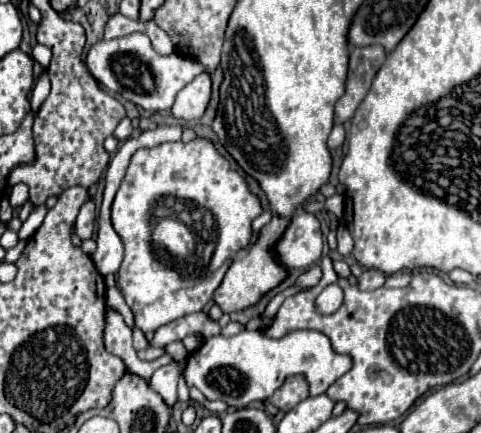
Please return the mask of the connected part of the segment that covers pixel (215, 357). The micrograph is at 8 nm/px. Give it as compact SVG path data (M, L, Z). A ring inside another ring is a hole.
M242 330L236 336L212 336L196 352L186 358L186 384L196 386L210 400L224 400L228 406L246 408L252 402L268 400L288 378L304 376L310 386L310 396L324 394L332 382L352 368L352 358L348 354L338 354L332 350L330 338L316 330L294 330L282 338L270 338L262 330Z

